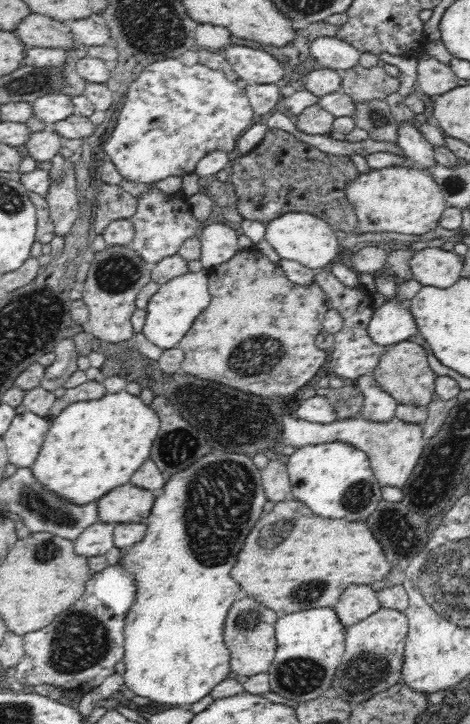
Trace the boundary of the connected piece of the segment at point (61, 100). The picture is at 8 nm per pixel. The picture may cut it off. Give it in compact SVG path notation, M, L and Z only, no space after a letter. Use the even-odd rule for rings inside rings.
M44 92L31 103L34 117L50 125L76 114L73 99L62 92Z

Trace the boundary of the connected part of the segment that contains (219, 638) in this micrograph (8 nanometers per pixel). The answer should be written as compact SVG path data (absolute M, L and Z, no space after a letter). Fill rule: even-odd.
M220 452L220 454L208 454L202 460L198 460L196 464L192 464L192 468L186 468L184 472L174 474L170 478L170 482L165 484L164 494L158 497L153 504L151 513L146 519L147 531L144 538L128 548L128 552L122 556L120 563L135 576L136 583L135 599L127 613L123 630L123 635L125 636L123 656L125 672L123 675L126 686L136 695L150 699L150 702L168 704L170 707L190 708L192 704L211 694L214 687L229 678L228 676L232 672L231 658L230 651L224 640L224 620L228 616L230 606L236 600L236 594L240 592L240 586L230 578L228 572L234 568L236 556L238 556L246 536L250 534L250 530L254 528L254 524L262 516L262 508L264 508L264 504L267 501L260 472L248 456Z

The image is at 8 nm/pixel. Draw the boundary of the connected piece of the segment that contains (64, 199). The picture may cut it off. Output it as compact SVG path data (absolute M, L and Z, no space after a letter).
M59 153L51 162L52 168L49 170L51 185L45 199L49 206L55 234L65 238L78 218L80 194L76 189L74 163Z

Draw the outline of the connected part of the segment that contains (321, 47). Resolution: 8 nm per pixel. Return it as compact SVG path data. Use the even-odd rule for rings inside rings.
M320 37L312 42L309 54L324 68L343 71L358 65L361 52L336 37Z

